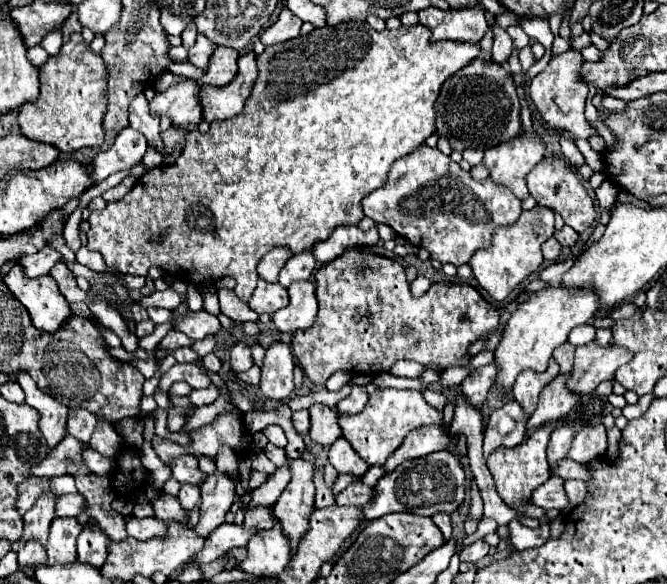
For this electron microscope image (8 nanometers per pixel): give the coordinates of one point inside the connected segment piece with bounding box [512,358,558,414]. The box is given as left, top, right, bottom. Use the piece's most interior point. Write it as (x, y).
(528, 384)

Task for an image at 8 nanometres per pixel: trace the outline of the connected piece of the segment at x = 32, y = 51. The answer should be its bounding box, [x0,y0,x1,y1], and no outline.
[26,46,48,68]

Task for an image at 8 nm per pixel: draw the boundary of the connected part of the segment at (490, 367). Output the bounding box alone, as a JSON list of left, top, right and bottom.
[460,362,498,410]

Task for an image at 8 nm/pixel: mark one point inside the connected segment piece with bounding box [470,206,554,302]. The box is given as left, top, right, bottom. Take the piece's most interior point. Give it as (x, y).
(515, 254)

